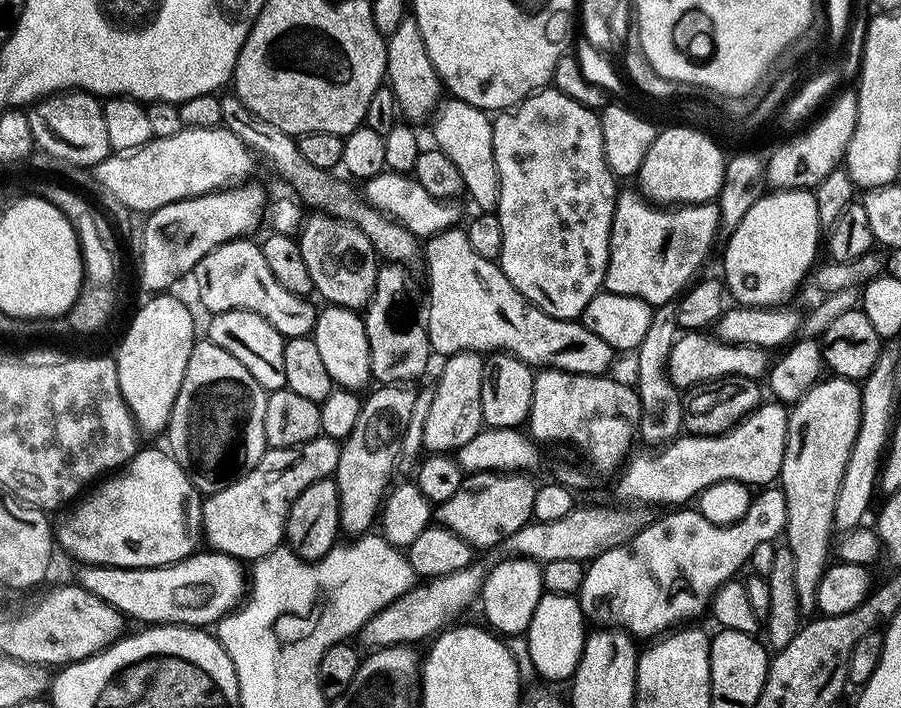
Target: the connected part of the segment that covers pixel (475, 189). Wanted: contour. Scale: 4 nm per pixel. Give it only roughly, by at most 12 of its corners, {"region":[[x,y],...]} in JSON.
{"region":[[448,98],[432,141],[454,162],[467,199],[491,212],[500,197],[493,117]]}

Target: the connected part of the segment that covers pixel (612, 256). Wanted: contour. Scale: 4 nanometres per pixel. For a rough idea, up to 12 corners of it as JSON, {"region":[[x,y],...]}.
{"region":[[621,191],[603,291],[675,301],[719,232],[715,203]]}

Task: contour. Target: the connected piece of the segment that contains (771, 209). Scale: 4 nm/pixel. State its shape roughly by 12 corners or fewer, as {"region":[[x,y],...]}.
{"region":[[768,190],[727,237],[737,305],[775,308],[822,248],[816,197]]}

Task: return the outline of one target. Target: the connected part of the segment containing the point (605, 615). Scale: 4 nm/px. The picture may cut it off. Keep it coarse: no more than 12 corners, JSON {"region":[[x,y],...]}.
{"region":[[761,489],[741,520],[657,515],[587,565],[581,610],[652,636],[706,612],[785,531]]}

